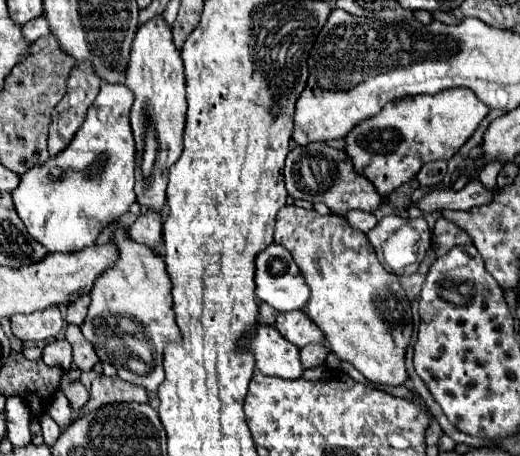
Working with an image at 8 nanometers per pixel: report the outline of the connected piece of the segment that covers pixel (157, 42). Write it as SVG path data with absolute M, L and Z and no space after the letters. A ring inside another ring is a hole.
M162 17L150 19L144 23L134 37L130 49L130 61L126 67L126 87L134 91L134 105L130 109L130 123L136 141L136 201L148 211L154 209L162 213L166 203L166 185L168 171L178 161L182 153L182 133L186 123L186 91L184 91L184 69L180 51L172 43L172 31ZM154 127L158 137L158 155L154 163L154 171L150 177L142 175L142 153L144 153L144 135Z

